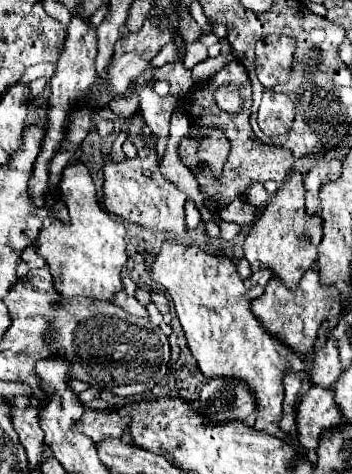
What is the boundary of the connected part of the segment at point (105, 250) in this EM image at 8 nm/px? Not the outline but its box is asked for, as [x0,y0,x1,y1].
[33,163,127,301]

